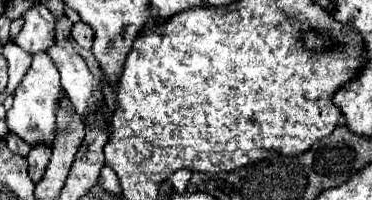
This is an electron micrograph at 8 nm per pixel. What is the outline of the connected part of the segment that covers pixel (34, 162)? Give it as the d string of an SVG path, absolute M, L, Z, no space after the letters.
M31 149L27 161L29 161L29 177L33 179L33 183L41 181L49 157L51 157L51 149Z

